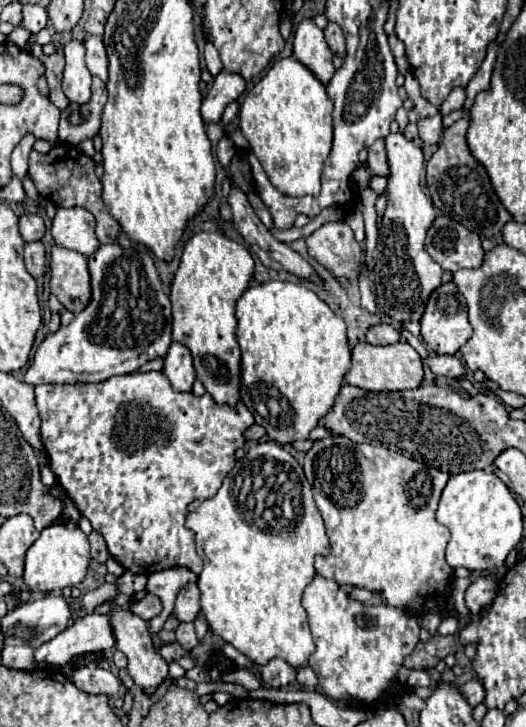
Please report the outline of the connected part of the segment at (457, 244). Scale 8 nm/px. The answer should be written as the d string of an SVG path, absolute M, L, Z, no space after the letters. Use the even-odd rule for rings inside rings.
M438 216L432 222L426 236L426 252L442 266L442 270L450 272L478 268L484 258L478 234L466 230L448 216Z

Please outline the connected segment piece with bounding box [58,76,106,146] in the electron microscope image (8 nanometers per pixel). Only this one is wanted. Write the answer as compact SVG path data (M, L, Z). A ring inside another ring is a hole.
M94 76L90 102L78 106L78 110L62 110L58 138L72 146L84 140L92 140L100 130L100 116L104 104L106 104L106 86L98 76Z

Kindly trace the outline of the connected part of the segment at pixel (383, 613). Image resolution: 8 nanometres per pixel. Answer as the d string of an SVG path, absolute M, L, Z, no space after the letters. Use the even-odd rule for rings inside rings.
M320 574L306 586L302 606L308 614L312 638L316 644L308 666L318 676L322 692L334 700L362 700L374 702L390 686L402 660L414 650L418 642L418 620L406 610L394 606L366 606L340 588L336 580Z

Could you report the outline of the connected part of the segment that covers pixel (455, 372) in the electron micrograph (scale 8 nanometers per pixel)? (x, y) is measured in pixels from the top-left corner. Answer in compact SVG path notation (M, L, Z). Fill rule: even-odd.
M430 352L426 358L422 358L424 366L428 366L436 376L448 376L448 378L460 378L464 374L464 366L460 358L448 356L448 354L436 354Z

